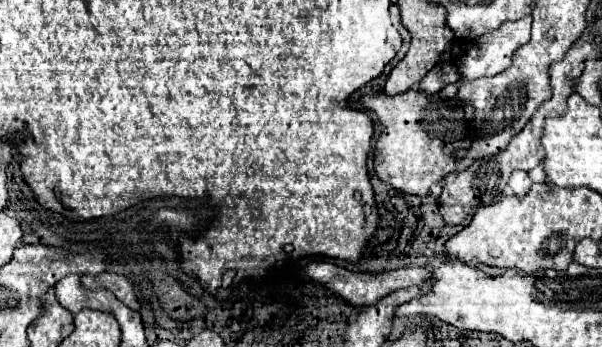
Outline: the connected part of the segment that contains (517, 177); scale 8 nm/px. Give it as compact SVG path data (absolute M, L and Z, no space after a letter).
M514 171L508 181L508 193L516 197L524 197L532 187L532 179L524 171Z

